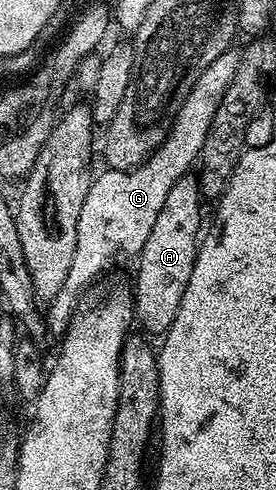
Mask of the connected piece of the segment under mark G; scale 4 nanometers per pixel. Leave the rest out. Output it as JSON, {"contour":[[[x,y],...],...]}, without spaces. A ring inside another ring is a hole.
{"contour":[[[229,49],[199,70],[187,88],[192,98],[181,111],[179,123],[176,123],[172,138],[163,151],[152,152],[144,163],[130,171],[104,169],[101,175],[99,172],[93,178],[86,201],[82,201],[82,213],[78,217],[78,245],[74,245],[74,261],[70,265],[70,273],[66,273],[66,285],[51,300],[49,307],[52,308],[46,311],[48,330],[53,336],[63,336],[68,330],[68,324],[78,310],[76,302],[80,294],[107,269],[108,262],[115,255],[139,256],[146,245],[146,237],[150,237],[150,229],[154,229],[154,221],[158,221],[158,213],[162,213],[162,205],[166,205],[170,189],[174,189],[177,181],[193,170],[189,160],[199,151],[208,120],[212,112],[218,113],[218,105],[222,105],[222,97],[226,97],[226,89],[230,89],[234,73],[238,73],[240,56],[239,50]]]}

